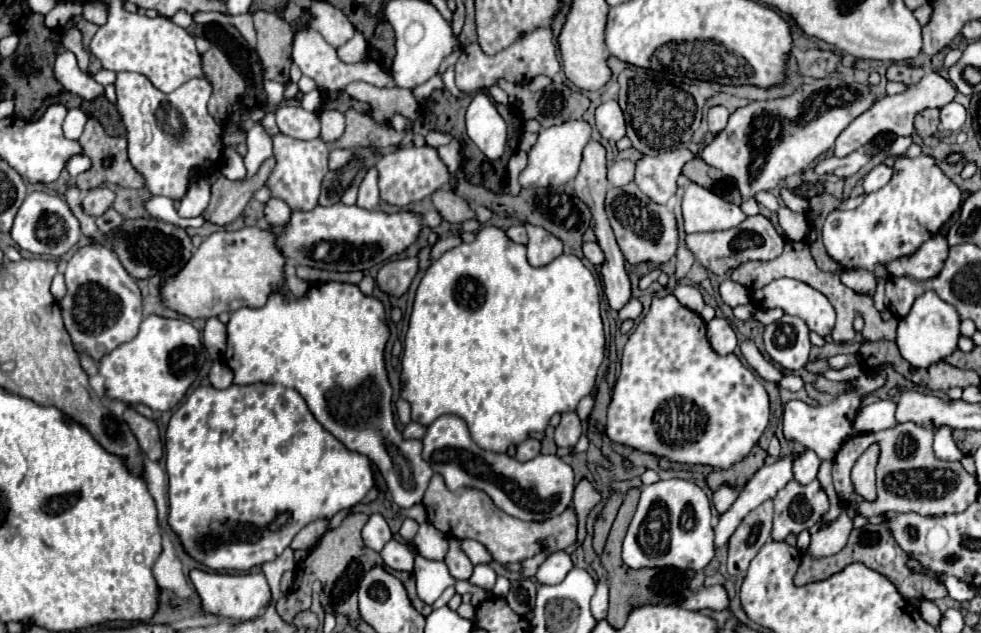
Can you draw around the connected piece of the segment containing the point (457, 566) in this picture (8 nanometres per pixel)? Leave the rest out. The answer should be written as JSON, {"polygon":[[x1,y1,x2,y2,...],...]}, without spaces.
{"polygon":[[455,538,449,540,449,552,445,558,445,564,449,568,449,574,455,580,469,580,471,572,473,572,473,564,469,562,469,558,463,554,463,550,459,548,459,542]]}

